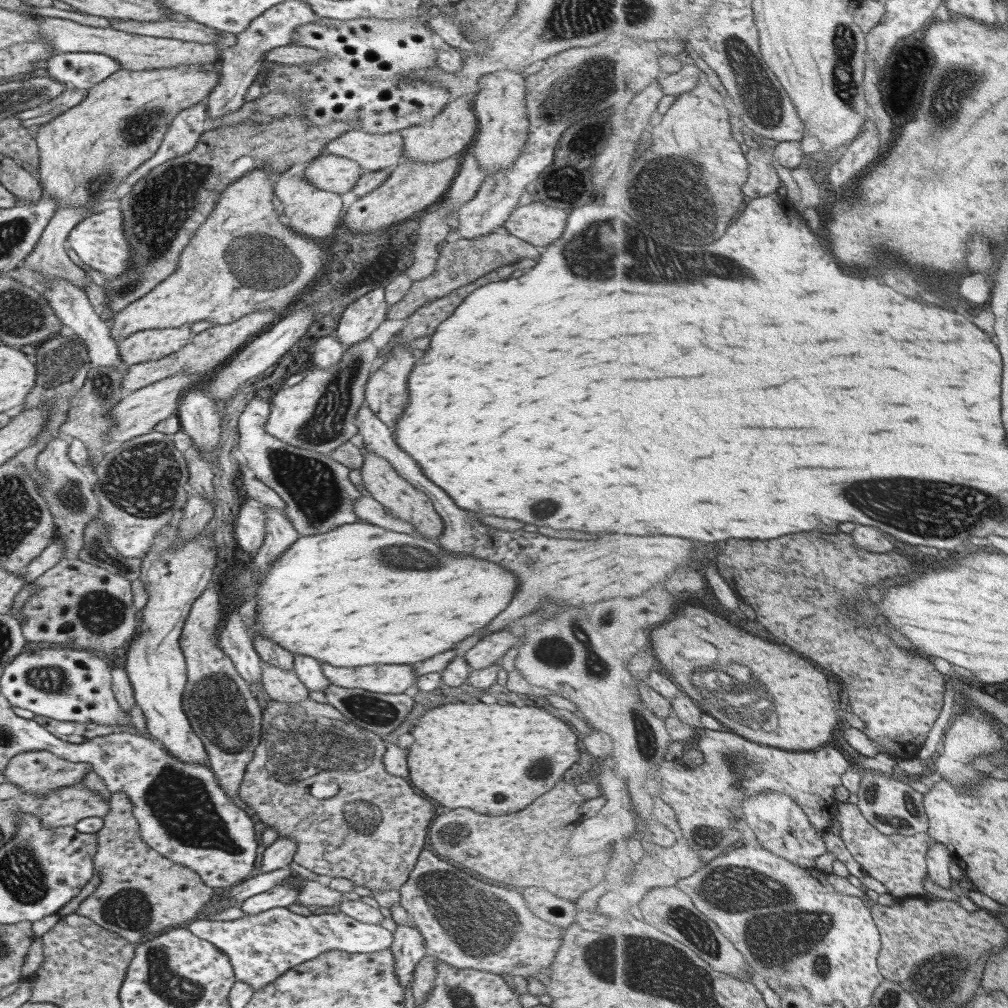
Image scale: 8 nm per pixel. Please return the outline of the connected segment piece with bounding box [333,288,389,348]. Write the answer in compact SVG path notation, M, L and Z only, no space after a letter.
M384 289L370 290L350 302L343 310L333 335L343 348L347 348L367 338L379 323L386 320L388 308Z

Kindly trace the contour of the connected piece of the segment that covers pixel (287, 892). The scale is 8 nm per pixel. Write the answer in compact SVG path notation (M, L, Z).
M284 883L246 898L239 907L245 915L252 915L270 908L289 906L296 902L296 898L298 888L293 883Z

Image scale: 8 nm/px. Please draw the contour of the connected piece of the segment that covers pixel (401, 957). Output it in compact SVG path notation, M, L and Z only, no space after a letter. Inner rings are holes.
M396 925L388 948L393 955L394 975L402 988L410 986L417 962L428 953L419 931L412 925Z

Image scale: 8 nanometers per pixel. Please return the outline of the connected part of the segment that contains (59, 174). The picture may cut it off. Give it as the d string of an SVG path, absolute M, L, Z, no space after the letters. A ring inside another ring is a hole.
M179 64L171 68L157 68L151 70L130 71L119 69L107 78L101 79L95 86L90 86L86 89L86 95L79 104L71 108L63 109L60 115L51 119L46 124L40 125L35 136L36 147L38 148L38 167L36 168L36 178L42 190L45 188L46 195L56 200L56 210L61 207L83 207L86 210L86 216L89 214L98 213L101 210L101 202L105 200L115 199L113 191L119 186L119 183L124 181L124 178L135 168L145 162L157 150L160 142L162 141L163 133L168 129L170 122L173 120L175 114L180 110L186 109L199 101L205 100L208 92L216 85L219 80L218 66L211 71L201 71L199 64Z

